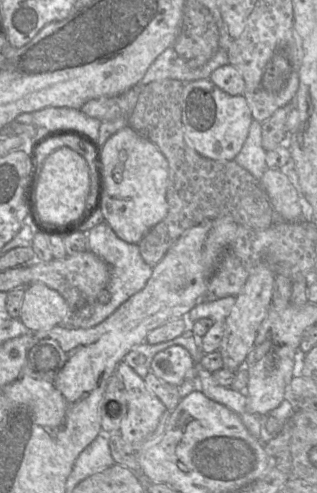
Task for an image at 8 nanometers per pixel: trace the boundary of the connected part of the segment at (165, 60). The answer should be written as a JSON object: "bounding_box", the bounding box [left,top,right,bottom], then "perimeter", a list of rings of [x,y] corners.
{"bounding_box":[140,47,229,86],"perimeter":[[[170,47],[155,59],[140,85],[145,86],[151,82],[165,79],[179,80],[184,83],[209,79],[215,69],[226,64],[229,64],[227,49],[218,49],[202,67],[191,68],[184,59],[179,57],[174,48]]]}

